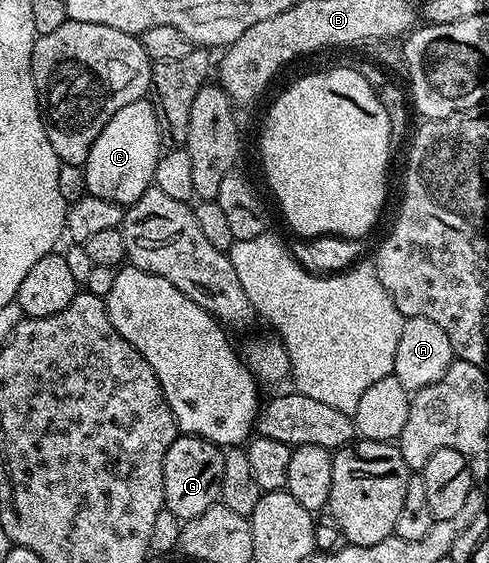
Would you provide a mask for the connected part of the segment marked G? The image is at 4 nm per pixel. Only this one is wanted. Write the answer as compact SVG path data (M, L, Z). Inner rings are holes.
M183 434L169 444L163 465L163 504L180 520L201 516L205 508L219 502L221 476L225 476L223 450L209 440L196 438L193 434Z

